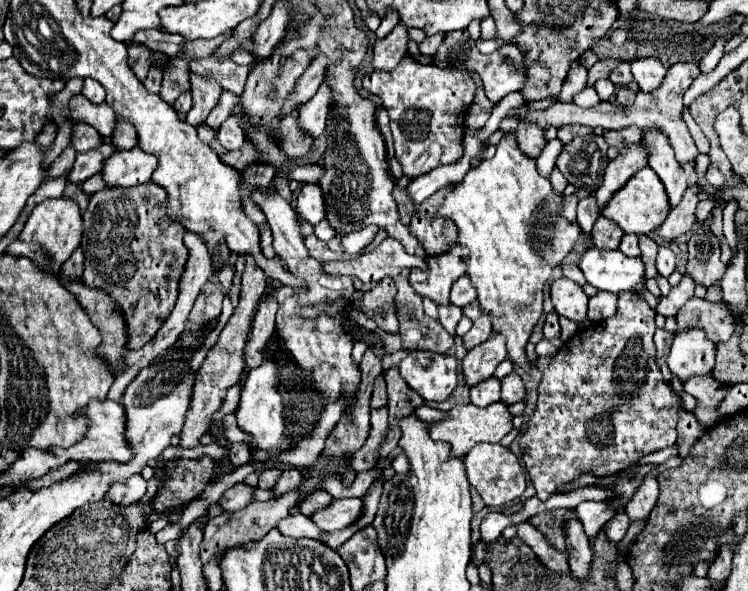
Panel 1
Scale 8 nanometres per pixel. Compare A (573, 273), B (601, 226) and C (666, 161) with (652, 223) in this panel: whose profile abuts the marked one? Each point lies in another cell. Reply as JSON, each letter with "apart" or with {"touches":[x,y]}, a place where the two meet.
{"A":"apart","B":{"touches":[613,222]},"C":{"touches":[662,185]}}

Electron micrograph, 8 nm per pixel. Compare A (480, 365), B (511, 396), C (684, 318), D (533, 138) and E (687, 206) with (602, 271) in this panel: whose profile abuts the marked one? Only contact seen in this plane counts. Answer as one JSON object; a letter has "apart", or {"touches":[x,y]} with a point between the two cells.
{"A":"apart","B":"apart","C":"apart","D":"apart","E":"apart"}

